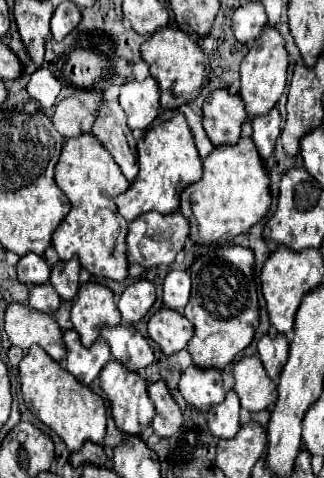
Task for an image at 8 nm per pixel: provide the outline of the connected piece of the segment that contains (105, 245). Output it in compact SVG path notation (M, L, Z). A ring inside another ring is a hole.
M92 133L78 135L64 141L62 155L56 165L54 175L58 187L68 197L72 209L60 223L60 227L52 235L52 245L62 261L58 261L52 267L52 287L60 293L62 299L74 299L78 293L78 275L80 275L80 263L96 277L108 277L114 281L124 281L128 277L128 261L126 261L126 221L120 217L114 197L124 193L130 183L122 175L120 167L116 167L116 161L96 139L92 139ZM72 255L78 255L78 259L72 259Z

